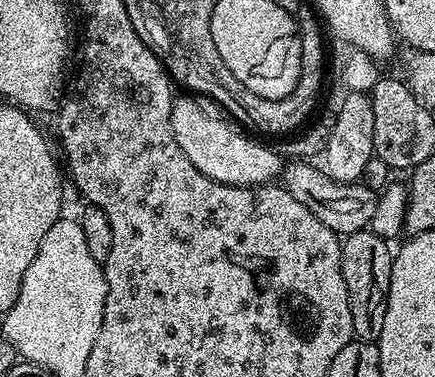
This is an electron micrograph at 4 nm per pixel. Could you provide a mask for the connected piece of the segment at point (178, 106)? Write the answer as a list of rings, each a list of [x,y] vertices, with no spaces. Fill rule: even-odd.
[[[178,95],[174,99],[169,125],[175,142],[179,142],[179,150],[183,150],[183,154],[187,154],[190,162],[207,174],[207,178],[220,184],[252,188],[276,181],[282,175],[283,159],[280,154],[257,140],[249,140],[250,133],[234,123],[216,99],[201,101],[196,100],[196,95],[187,95]]]

